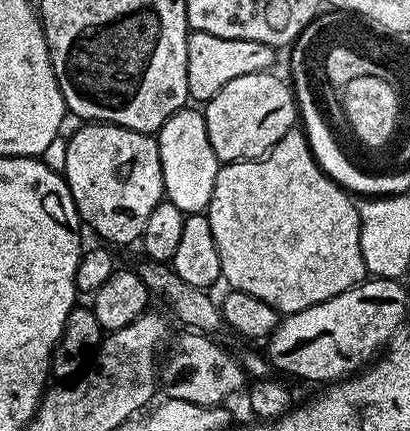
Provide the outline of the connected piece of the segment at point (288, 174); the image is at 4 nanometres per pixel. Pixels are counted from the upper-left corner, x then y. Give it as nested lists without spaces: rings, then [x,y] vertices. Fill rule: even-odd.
[[[303,131],[286,133],[268,155],[259,160],[224,164],[214,182],[206,215],[218,246],[223,283],[228,283],[229,289],[266,302],[275,312],[301,312],[364,283],[366,279],[357,201],[316,164]]]

